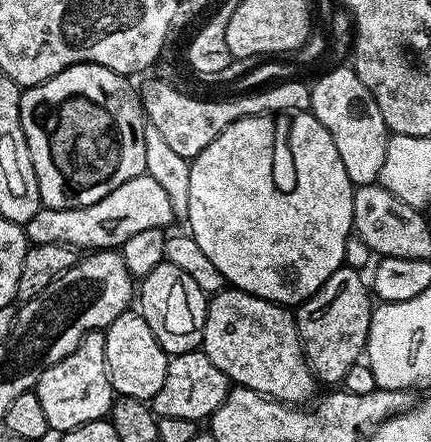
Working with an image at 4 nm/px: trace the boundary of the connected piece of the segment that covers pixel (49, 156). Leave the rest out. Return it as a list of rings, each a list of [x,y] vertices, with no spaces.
[[[73,64],[71,68],[66,68],[60,74],[40,82],[36,86],[25,89],[20,98],[20,126],[24,130],[24,138],[28,142],[28,150],[32,158],[32,166],[36,170],[36,182],[38,183],[38,193],[43,205],[47,208],[83,208],[92,206],[92,202],[100,202],[104,194],[112,194],[116,186],[128,182],[132,178],[143,175],[146,170],[144,162],[144,130],[147,126],[146,111],[142,108],[141,95],[130,85],[131,81],[118,72],[108,70],[99,64]]]

